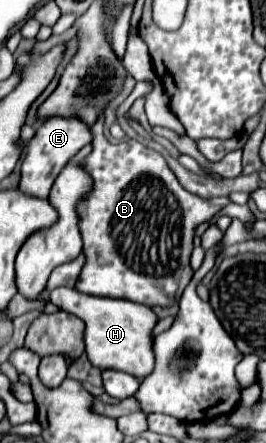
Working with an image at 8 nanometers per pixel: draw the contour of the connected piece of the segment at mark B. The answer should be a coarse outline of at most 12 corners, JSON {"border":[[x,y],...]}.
{"border":[[92,125],[88,295],[172,307],[198,223],[160,153]]}

